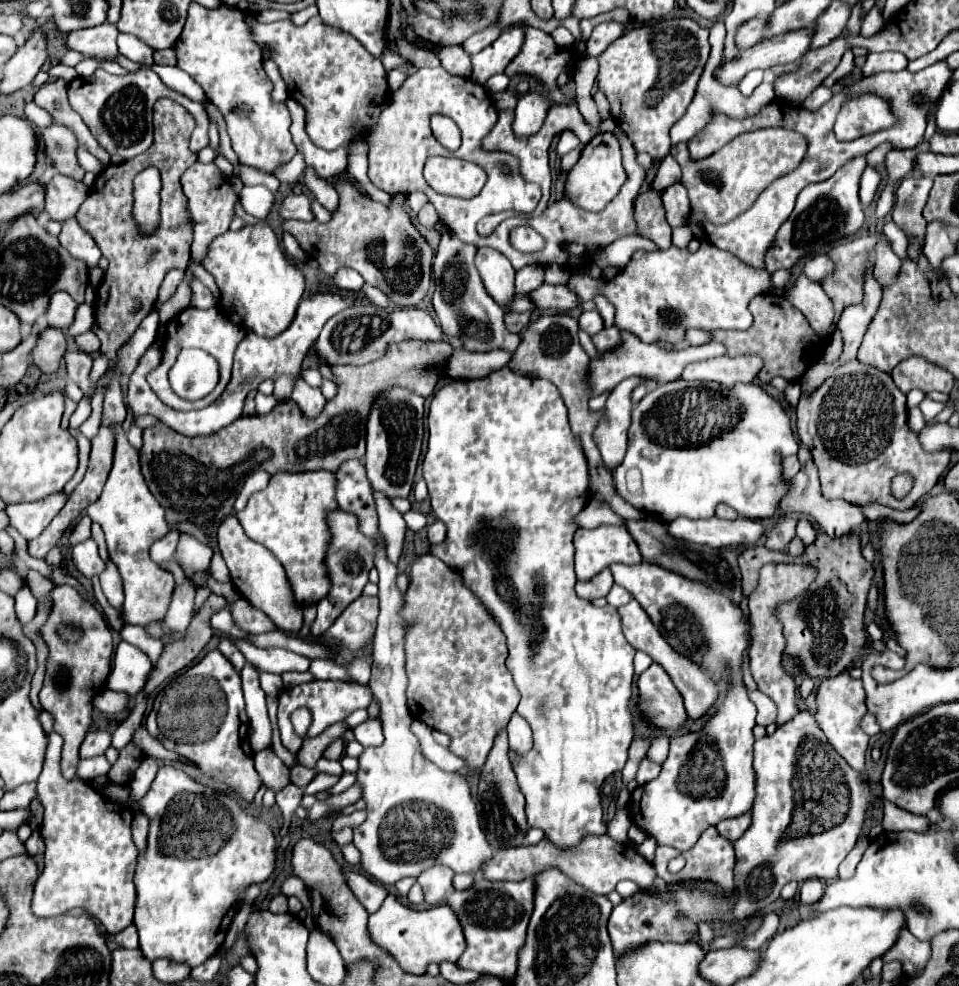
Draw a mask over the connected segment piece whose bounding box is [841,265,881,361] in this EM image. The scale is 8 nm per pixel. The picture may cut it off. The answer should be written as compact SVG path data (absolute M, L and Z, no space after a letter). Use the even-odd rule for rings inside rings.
M873 265L869 267L869 273L865 275L865 299L857 307L845 307L841 313L841 335L845 341L843 361L853 359L857 355L857 349L863 341L863 335L867 333L867 325L873 321L881 301L881 287L873 279Z

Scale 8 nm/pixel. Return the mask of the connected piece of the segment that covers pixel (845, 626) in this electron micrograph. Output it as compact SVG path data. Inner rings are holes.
M823 531L817 535L815 545L807 547L803 557L791 557L783 553L773 553L763 545L753 545L743 549L737 557L741 573L743 573L743 595L749 597L759 581L759 569L767 563L799 563L811 565L817 569L815 581L809 585L805 595L795 597L795 601L787 601L775 609L775 617L779 617L783 625L783 637L787 647L785 655L797 657L801 669L815 679L827 679L843 673L861 653L867 643L865 631L865 603L867 593L873 579L873 567L861 555L861 538L858 534L847 533L845 537L827 537Z

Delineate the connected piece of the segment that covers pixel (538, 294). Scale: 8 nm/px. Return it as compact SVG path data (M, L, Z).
M543 283L535 291L531 291L529 297L541 309L569 311L569 309L575 309L575 307L581 305L581 299L575 297L575 293L571 293L567 285L549 285L549 283Z

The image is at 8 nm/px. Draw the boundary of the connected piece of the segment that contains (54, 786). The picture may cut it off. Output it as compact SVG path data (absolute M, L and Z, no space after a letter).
M51 733L45 765L37 779L37 797L45 807L41 833L45 837L47 849L45 849L45 869L35 885L33 913L37 917L57 917L57 915L65 915L71 909L83 909L89 915L93 915L107 929L107 933L119 933L133 923L133 911L135 911L133 875L135 875L139 851L131 839L133 811L127 805L123 807L123 803L107 801L99 791L95 791L83 779L67 781L59 771L61 745L63 739L57 733Z

